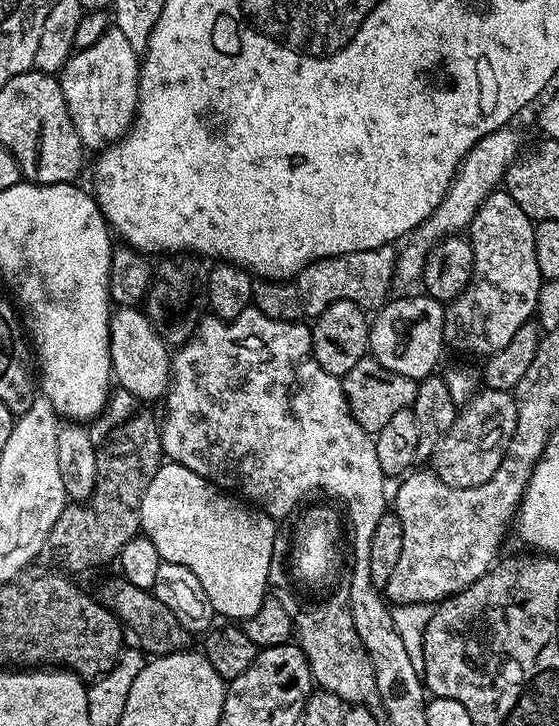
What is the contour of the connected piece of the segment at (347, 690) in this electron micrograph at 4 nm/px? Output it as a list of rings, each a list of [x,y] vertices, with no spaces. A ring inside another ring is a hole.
[[[296,600],[289,605],[296,642],[308,659],[315,685],[334,693],[346,704],[370,704],[377,699],[373,663],[358,638],[349,604],[328,604],[328,608],[304,608]]]

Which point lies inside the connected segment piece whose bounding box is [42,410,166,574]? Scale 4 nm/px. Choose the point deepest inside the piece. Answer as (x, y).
(91, 532)

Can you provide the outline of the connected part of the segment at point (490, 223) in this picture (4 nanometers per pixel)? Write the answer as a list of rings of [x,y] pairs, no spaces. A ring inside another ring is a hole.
[[[503,190],[491,192],[474,214],[466,229],[472,241],[474,266],[468,288],[456,300],[447,301],[444,310],[444,342],[456,352],[487,358],[507,346],[518,326],[536,315],[542,277],[534,258],[534,221]]]

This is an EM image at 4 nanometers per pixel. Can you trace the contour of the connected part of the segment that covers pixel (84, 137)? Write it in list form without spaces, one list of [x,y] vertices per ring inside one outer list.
[[[109,26],[95,46],[73,51],[70,59],[60,69],[58,79],[66,98],[66,110],[70,110],[74,130],[85,149],[100,150],[115,144],[132,127],[136,118],[140,66],[138,54],[130,42],[126,42],[122,30]]]

